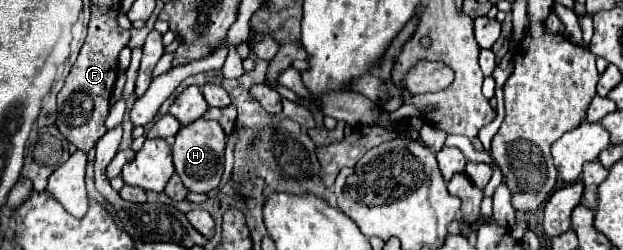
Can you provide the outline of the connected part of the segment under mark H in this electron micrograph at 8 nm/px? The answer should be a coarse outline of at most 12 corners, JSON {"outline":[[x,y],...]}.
{"outline":[[199,118],[171,144],[189,192],[207,194],[223,174],[225,132]]}

